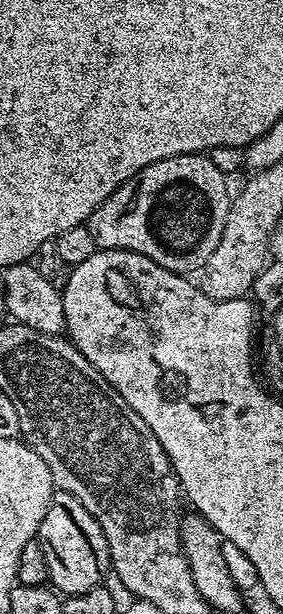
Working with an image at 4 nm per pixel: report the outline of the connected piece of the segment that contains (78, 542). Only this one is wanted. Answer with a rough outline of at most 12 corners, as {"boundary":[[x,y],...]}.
{"boundary":[[52,492],[39,545],[60,594],[111,569],[109,543],[73,495]]}

